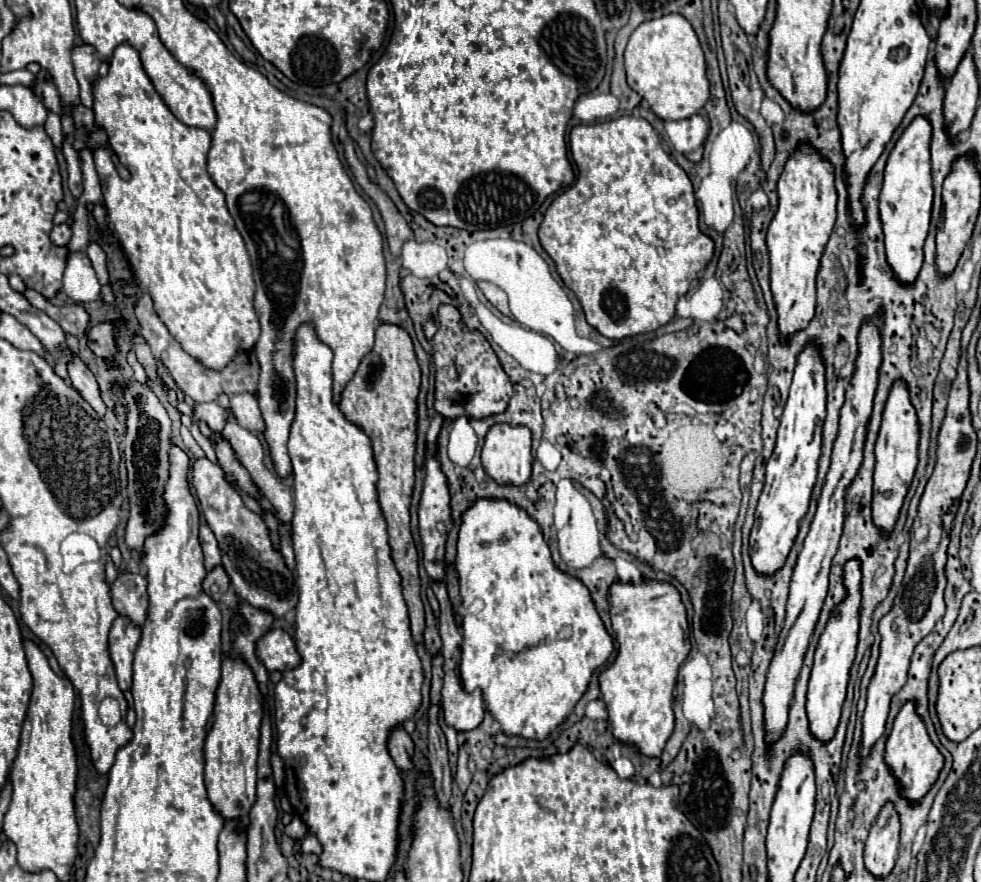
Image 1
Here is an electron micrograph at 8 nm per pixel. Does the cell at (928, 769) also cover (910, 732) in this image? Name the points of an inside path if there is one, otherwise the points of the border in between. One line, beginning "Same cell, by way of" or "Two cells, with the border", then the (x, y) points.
Same cell, by way of (911, 754)

